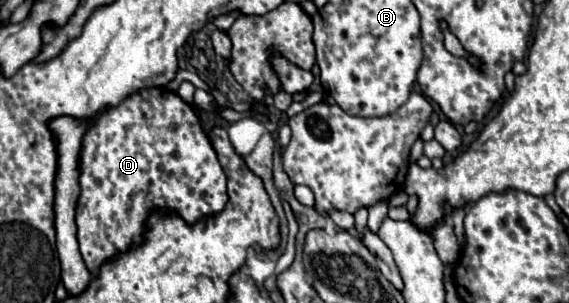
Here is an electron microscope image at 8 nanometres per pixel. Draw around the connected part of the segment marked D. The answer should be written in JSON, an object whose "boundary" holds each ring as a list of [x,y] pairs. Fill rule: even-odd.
{"boundary":[[[162,87],[136,91],[128,95],[120,105],[104,111],[98,117],[98,121],[84,137],[80,171],[82,191],[76,207],[78,241],[84,263],[94,277],[104,261],[112,259],[120,251],[128,251],[130,247],[140,245],[146,229],[146,219],[152,209],[176,209],[184,221],[196,223],[200,217],[224,209],[228,201],[226,175],[218,163],[216,151],[200,127],[196,113],[178,97],[178,93]]]}

